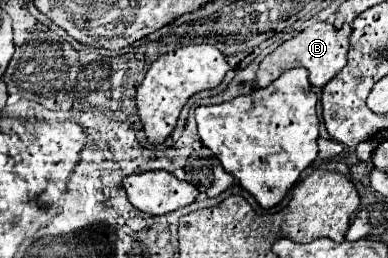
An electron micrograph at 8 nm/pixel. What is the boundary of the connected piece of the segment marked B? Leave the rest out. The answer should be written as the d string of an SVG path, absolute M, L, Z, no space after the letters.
M313 23L307 29L303 29L293 39L279 45L273 53L269 53L257 71L257 87L267 87L271 81L275 81L279 75L283 75L287 69L293 67L305 67L309 71L309 83L313 87L325 87L331 77L335 77L337 71L343 69L347 63L347 47L349 47L349 35L351 27L343 25L341 29L335 29L329 23Z

